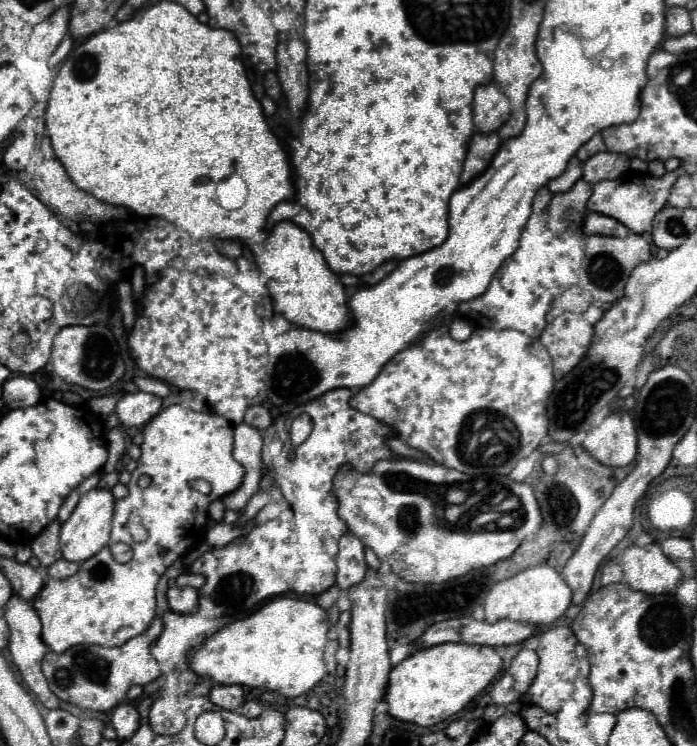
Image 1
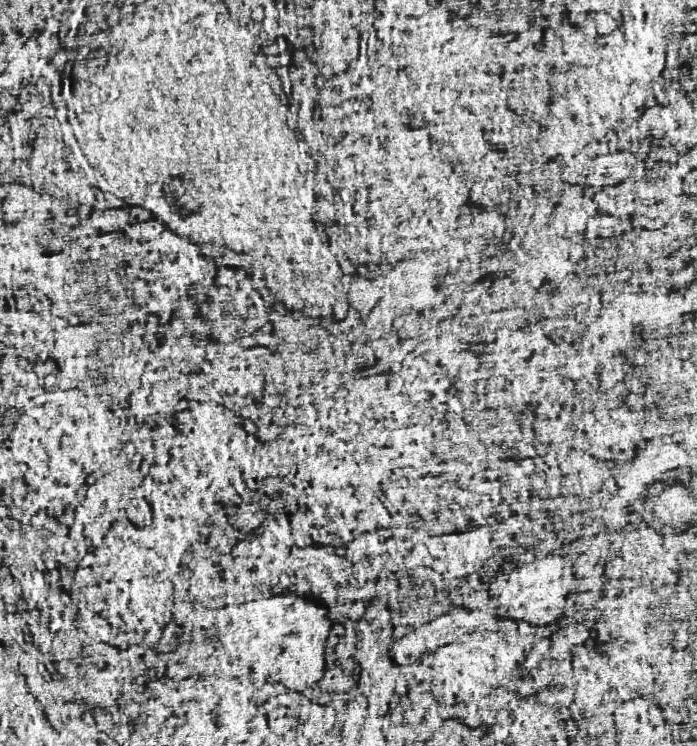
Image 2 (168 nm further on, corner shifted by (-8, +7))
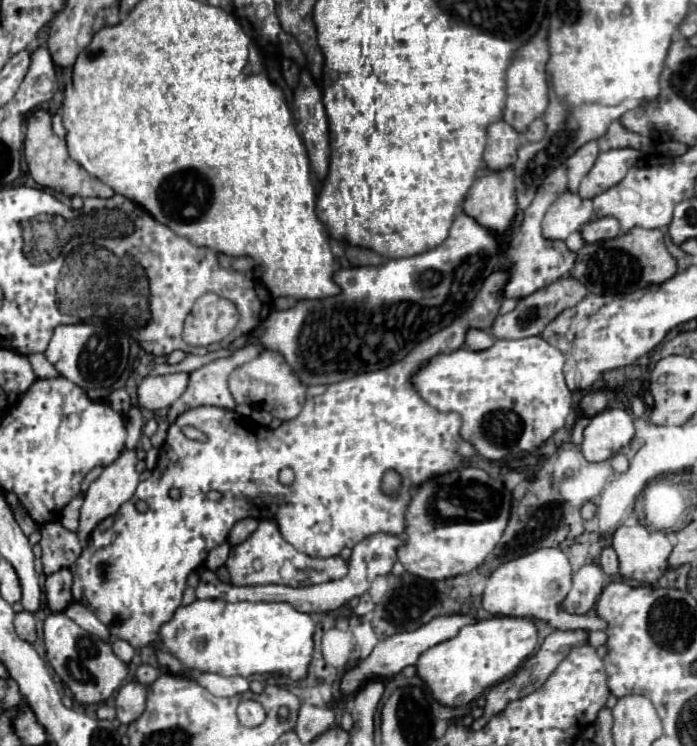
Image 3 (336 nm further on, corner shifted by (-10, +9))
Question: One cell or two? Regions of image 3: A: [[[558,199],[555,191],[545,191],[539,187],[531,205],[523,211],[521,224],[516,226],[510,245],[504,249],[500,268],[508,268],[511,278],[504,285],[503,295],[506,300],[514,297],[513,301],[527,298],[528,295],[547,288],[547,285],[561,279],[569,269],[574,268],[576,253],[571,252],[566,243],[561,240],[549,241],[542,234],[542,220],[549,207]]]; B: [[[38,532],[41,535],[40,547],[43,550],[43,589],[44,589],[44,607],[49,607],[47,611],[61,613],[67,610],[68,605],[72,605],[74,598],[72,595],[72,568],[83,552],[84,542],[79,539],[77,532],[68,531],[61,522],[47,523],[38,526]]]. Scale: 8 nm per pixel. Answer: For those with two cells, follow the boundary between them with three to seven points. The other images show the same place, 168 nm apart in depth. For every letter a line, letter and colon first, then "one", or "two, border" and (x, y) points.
A: one
B: two, border (71, 570), (64, 567), (44, 577)

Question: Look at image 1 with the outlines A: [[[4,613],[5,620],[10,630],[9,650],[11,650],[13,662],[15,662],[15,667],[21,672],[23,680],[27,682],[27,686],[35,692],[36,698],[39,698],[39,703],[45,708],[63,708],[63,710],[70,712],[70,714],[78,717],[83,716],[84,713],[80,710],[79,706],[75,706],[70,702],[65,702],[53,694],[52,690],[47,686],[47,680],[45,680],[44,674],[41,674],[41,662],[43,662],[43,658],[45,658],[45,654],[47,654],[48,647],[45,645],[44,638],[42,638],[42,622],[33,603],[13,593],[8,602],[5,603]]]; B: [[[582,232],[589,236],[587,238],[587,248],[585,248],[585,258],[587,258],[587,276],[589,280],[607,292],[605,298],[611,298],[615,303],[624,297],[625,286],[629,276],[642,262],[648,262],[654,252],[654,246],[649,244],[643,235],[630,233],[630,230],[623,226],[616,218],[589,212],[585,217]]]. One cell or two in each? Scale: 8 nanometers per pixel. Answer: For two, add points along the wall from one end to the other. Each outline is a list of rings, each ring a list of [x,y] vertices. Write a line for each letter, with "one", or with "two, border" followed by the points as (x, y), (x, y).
A: one
B: two, border (630, 233), (623, 237), (600, 235), (597, 233), (589, 236)

